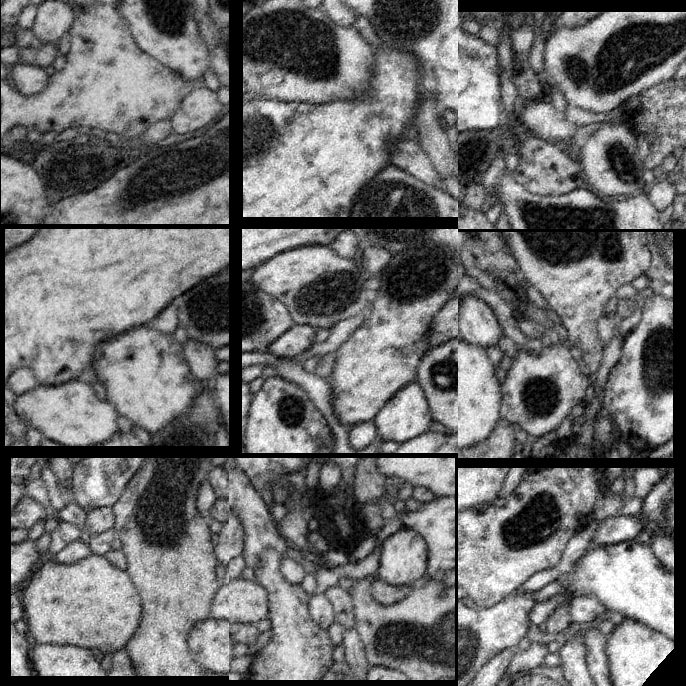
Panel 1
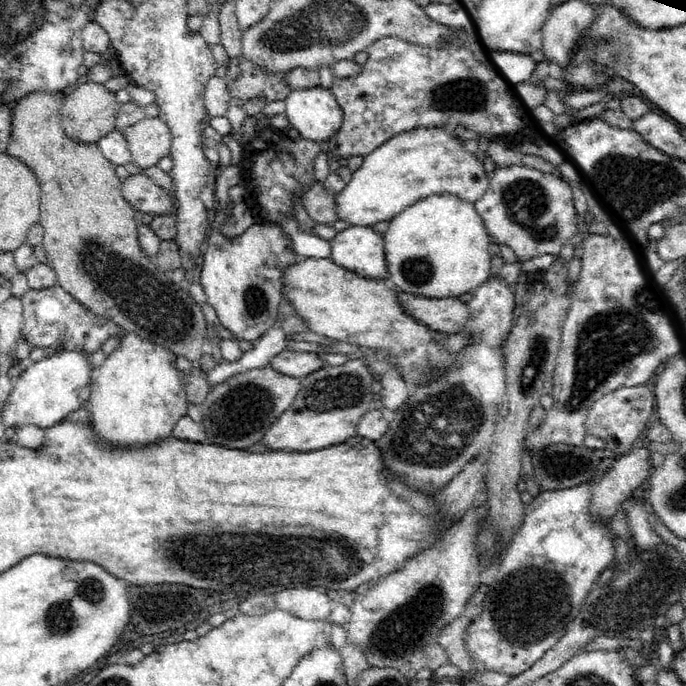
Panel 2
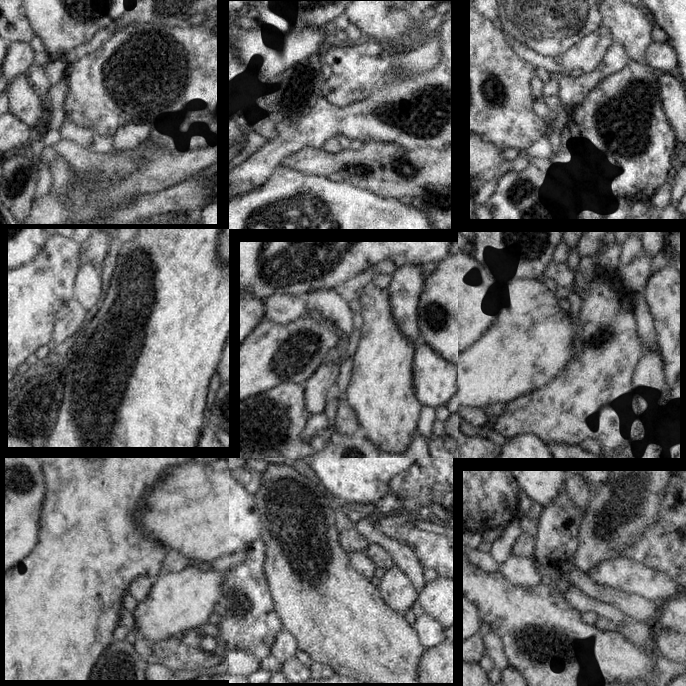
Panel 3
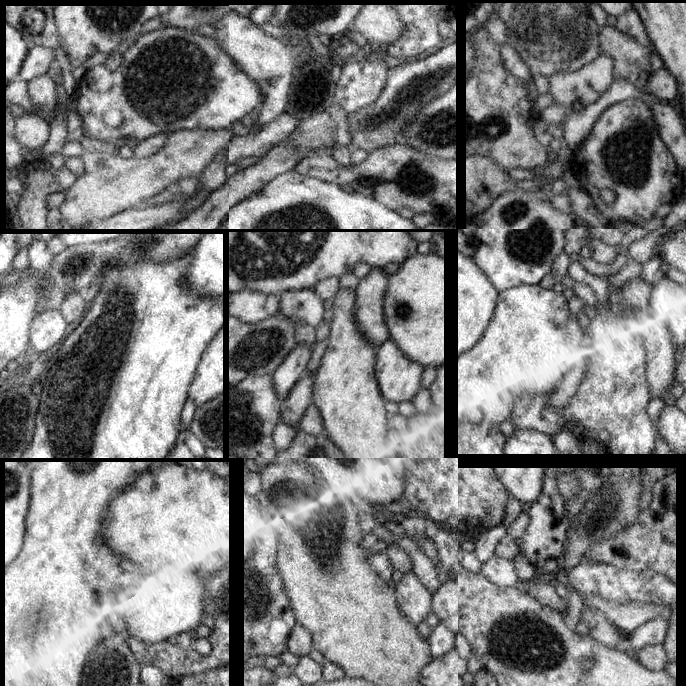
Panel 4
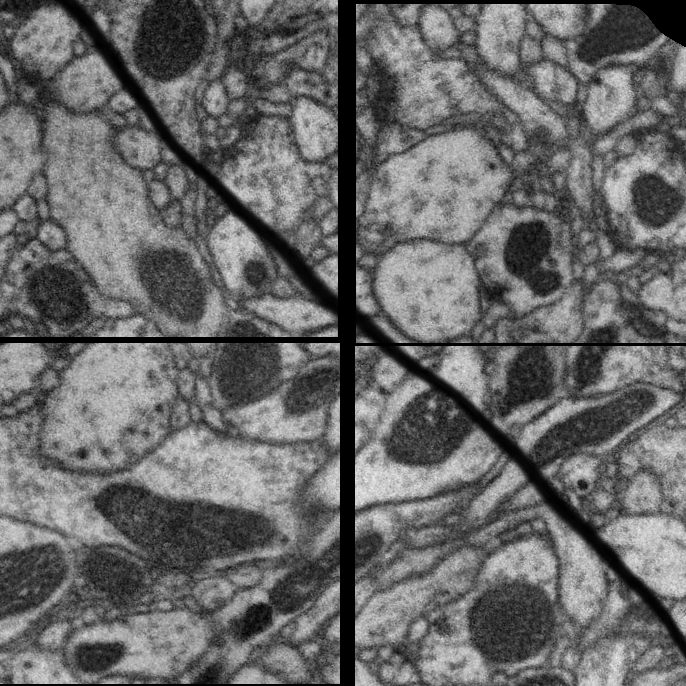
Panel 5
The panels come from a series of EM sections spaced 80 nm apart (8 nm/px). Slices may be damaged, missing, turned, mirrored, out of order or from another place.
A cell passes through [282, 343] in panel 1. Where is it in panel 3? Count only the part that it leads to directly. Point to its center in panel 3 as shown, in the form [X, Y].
[316, 389]

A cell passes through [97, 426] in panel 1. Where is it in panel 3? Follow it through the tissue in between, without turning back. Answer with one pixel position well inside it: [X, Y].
[177, 602]

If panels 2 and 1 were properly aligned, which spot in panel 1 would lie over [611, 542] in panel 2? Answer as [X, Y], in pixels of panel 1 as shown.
[489, 59]

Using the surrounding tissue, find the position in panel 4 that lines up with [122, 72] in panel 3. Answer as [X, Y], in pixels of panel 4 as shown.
[144, 78]

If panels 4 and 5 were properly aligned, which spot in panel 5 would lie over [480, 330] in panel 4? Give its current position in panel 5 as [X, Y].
[426, 241]

